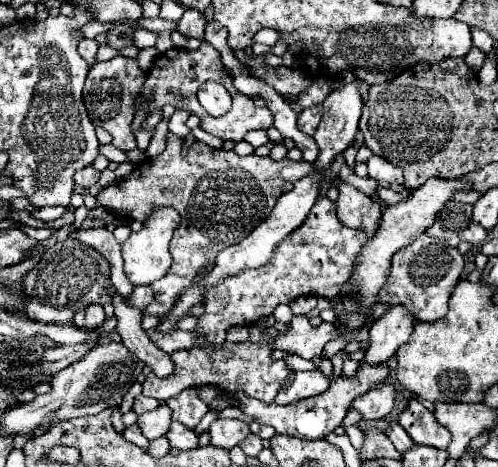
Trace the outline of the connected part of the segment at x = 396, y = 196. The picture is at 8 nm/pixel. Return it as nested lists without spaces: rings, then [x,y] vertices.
[[[380,187],[378,191],[380,191],[380,199],[384,199],[384,201],[386,201],[386,205],[400,203],[402,199],[406,199],[406,197],[410,195],[410,191],[408,191],[408,189],[404,189],[404,191],[394,191],[394,189],[384,189],[384,187]]]

